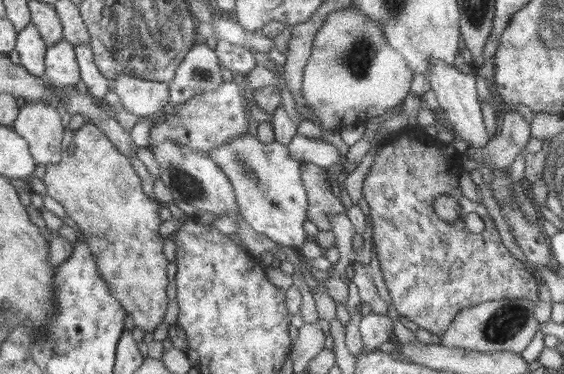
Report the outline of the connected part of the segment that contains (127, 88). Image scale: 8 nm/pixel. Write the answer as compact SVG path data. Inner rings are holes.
M120 74L116 80L111 81L111 91L120 99L119 108L137 115L139 119L161 116L163 107L169 102L168 84L158 81L147 81L141 78Z

